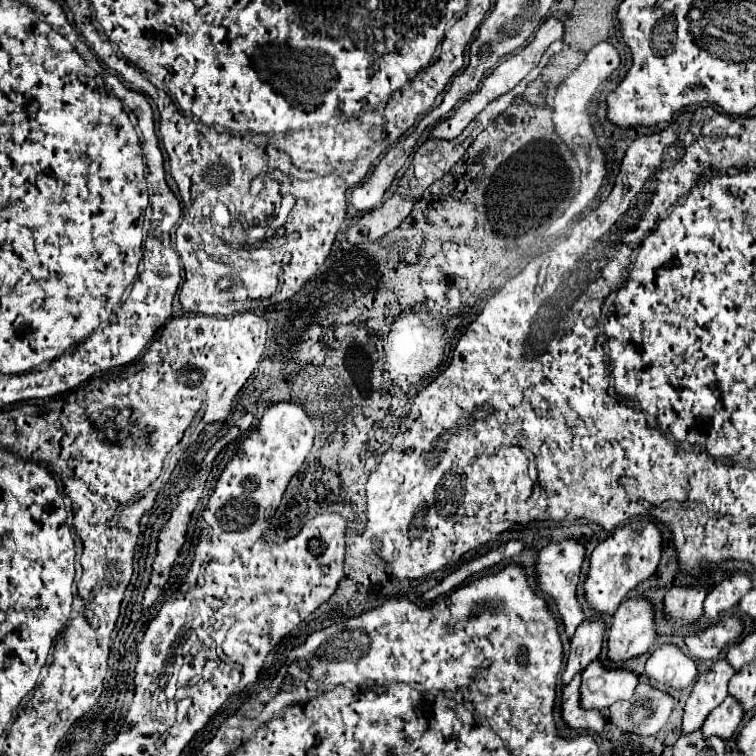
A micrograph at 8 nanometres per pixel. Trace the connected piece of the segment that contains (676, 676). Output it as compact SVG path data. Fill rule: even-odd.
M659 645L645 665L647 675L661 687L687 687L697 677L697 665L677 645Z

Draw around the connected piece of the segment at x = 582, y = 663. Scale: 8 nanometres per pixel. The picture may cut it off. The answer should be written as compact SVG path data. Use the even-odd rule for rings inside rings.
M589 619L583 621L575 635L571 637L571 651L567 659L567 667L563 671L563 683L569 683L575 673L581 673L593 659L599 657L603 647L603 635L605 635L605 619Z

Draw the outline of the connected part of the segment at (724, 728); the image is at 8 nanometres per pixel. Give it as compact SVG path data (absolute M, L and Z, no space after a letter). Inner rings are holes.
M727 695L725 701L707 715L703 723L703 733L705 737L719 735L721 739L731 739L743 717L745 713L741 711L741 707L737 707L737 703L733 703L733 699L729 699Z

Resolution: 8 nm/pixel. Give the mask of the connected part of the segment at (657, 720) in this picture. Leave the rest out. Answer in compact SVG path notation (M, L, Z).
M639 683L631 699L609 707L609 717L623 733L657 735L667 723L673 703L675 701L669 693L649 683Z

